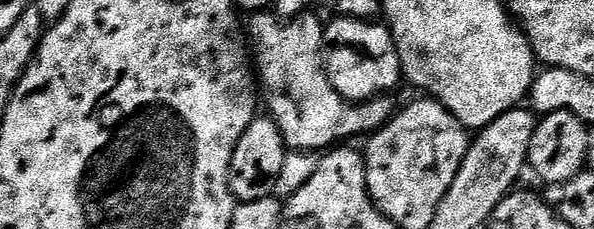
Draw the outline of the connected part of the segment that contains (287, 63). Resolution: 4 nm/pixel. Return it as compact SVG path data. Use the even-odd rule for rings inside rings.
M299 16L291 25L281 25L278 21L258 21L254 33L258 36L258 46L253 46L252 53L256 58L256 77L260 82L260 93L266 96L266 105L270 108L269 116L282 134L285 144L294 149L329 150L339 143L346 143L349 137L358 137L377 133L396 112L386 95L379 95L369 101L345 101L330 86L324 70L324 25L314 17Z

